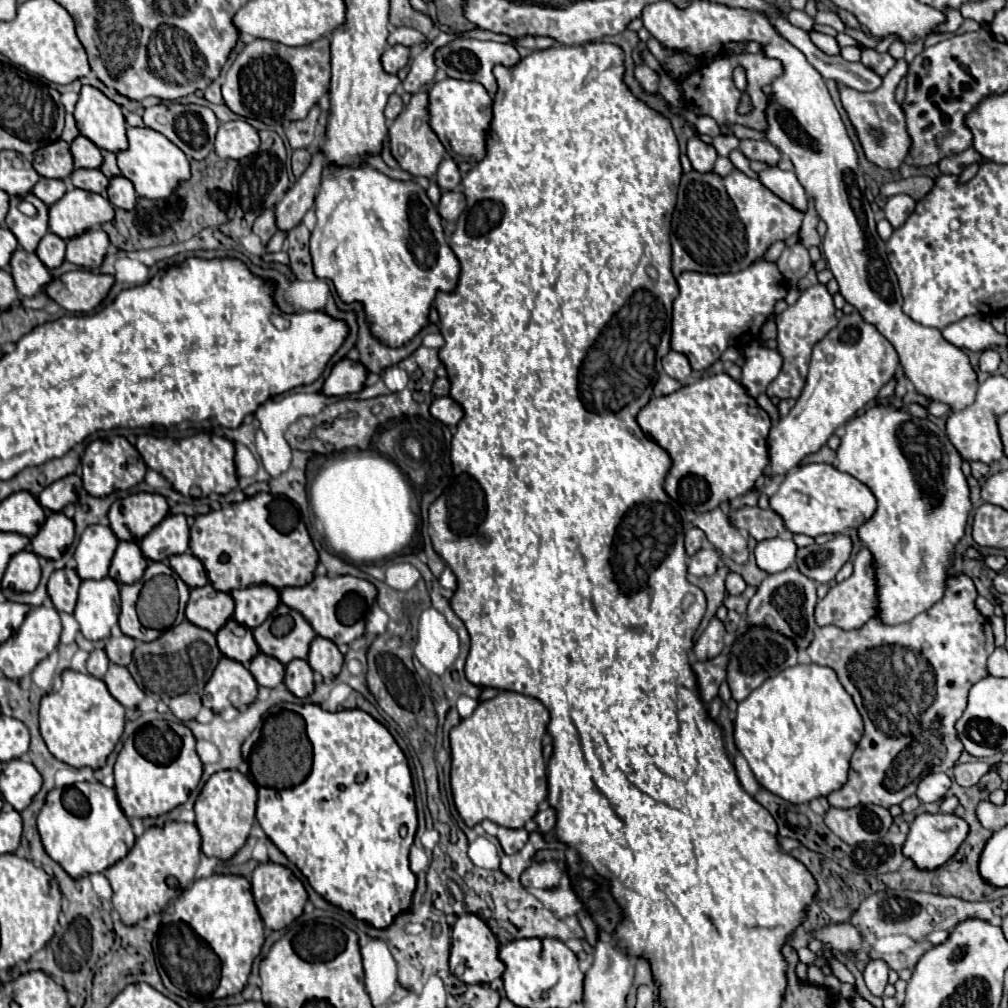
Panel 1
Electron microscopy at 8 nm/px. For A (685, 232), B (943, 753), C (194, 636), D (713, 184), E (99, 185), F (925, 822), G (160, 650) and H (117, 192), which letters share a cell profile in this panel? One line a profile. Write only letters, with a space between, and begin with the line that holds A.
A D
B
C G
E
F
H

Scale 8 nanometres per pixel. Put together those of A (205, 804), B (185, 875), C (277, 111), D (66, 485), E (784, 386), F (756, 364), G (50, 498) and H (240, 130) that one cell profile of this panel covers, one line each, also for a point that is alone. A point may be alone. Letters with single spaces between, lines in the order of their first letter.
A
B
C
D G
E
F
H

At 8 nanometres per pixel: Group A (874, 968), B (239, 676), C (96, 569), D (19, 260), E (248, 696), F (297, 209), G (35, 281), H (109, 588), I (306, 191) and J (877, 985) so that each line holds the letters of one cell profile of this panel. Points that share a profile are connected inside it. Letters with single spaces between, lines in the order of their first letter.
A J
B E
C
D G
F I
H

